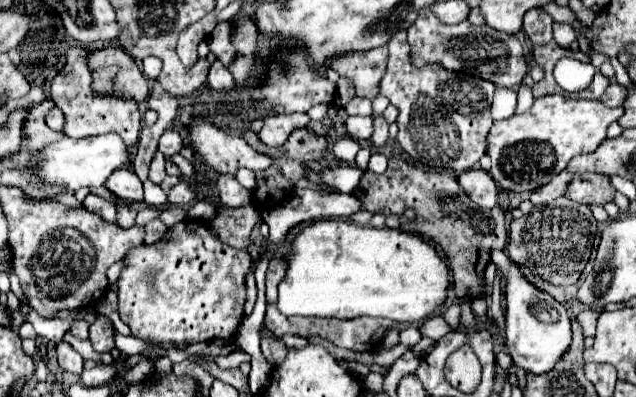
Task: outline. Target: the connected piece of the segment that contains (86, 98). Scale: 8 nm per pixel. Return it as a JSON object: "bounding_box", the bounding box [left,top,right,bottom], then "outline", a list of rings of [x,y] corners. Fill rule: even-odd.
{"bounding_box":[51,48,143,150],"outline":[[[69,48],[67,64],[51,84],[51,100],[65,114],[65,126],[61,132],[65,136],[69,134],[69,138],[85,138],[85,136],[99,136],[99,134],[115,132],[123,138],[127,150],[131,150],[139,142],[143,114],[135,102],[129,102],[125,98],[101,98],[101,96],[93,94],[91,74],[89,74],[89,68],[85,62],[87,54],[89,52],[83,48]]]}

